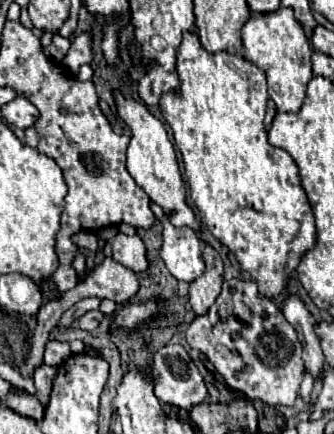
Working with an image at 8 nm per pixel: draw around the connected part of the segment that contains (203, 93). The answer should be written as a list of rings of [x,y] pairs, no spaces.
[[[185,32],[177,52],[179,86],[161,96],[159,108],[173,128],[175,144],[181,150],[191,198],[199,208],[203,224],[221,240],[239,260],[239,264],[257,280],[259,292],[267,298],[279,296],[299,258],[315,244],[315,222],[307,196],[299,182],[295,160],[281,148],[267,142],[263,126],[267,106],[265,72],[243,56],[229,52],[207,52],[195,32]]]

